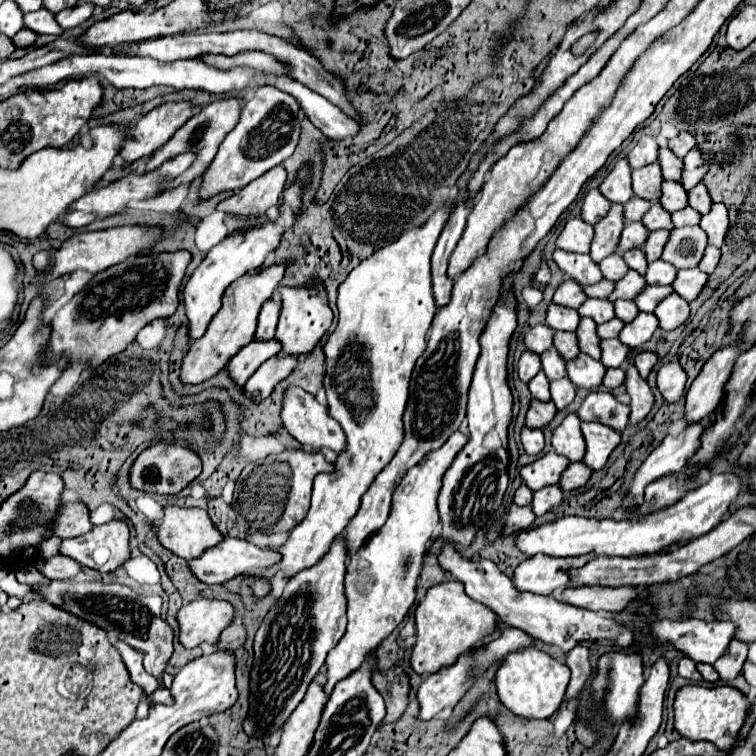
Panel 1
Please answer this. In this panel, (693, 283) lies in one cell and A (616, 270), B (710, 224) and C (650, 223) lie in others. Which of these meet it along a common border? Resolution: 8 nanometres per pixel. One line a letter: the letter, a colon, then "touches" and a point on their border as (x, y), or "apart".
A: apart
B: apart
C: apart

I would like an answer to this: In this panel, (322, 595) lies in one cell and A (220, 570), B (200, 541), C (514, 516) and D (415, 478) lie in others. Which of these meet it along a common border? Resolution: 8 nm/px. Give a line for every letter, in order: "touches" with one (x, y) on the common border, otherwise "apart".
A: apart
B: apart
C: apart
D: touches (344, 613)

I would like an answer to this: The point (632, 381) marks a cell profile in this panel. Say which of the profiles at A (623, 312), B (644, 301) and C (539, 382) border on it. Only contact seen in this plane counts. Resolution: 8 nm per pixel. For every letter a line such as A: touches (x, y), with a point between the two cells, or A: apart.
A: apart
B: apart
C: apart

